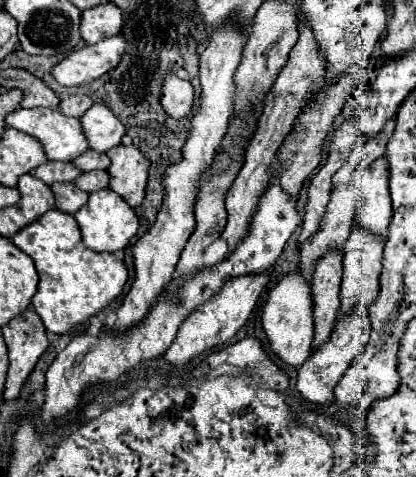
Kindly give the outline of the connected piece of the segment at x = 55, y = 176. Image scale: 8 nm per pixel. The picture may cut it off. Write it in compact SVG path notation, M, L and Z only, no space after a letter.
M47 162L39 168L33 170L33 176L47 182L49 186L55 182L73 182L75 178L79 178L79 174L83 174L83 170L75 168L73 162Z

